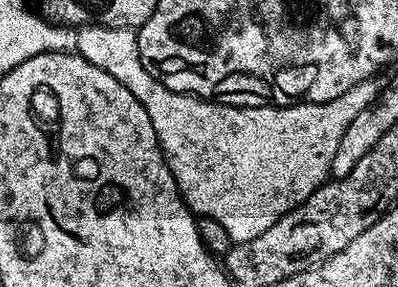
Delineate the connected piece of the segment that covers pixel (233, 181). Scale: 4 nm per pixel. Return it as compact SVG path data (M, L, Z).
M90 23L76 33L75 54L81 55L90 65L106 69L114 81L126 85L134 97L138 97L142 109L154 125L154 133L160 142L164 159L170 173L184 198L184 204L197 217L213 219L230 233L233 243L254 241L261 233L266 233L274 221L278 221L287 211L293 211L298 204L306 201L329 178L334 153L342 145L342 133L365 109L376 102L382 87L375 78L354 85L342 97L325 103L297 103L289 107L229 107L207 99L197 99L194 95L181 95L166 89L152 74L144 68L138 53L136 31L131 27L107 27Z

